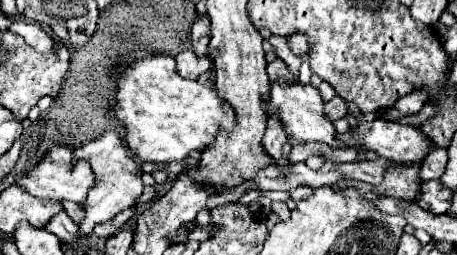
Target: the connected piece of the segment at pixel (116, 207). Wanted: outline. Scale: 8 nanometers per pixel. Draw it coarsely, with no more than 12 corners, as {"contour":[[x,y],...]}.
{"contour":[[120,130],[74,150],[92,164],[80,236],[134,208],[142,166]]}

